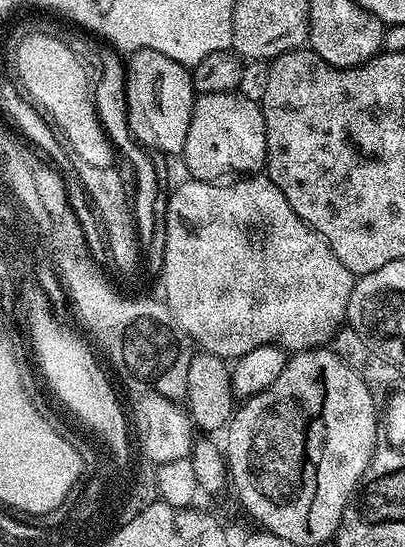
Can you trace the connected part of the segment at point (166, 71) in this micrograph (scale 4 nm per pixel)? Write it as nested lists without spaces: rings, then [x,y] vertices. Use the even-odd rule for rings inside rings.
[[[157,49],[130,52],[125,66],[130,134],[152,152],[164,151],[167,155],[182,156],[197,98],[191,84],[190,70],[184,64],[173,61],[173,57],[157,53]]]

